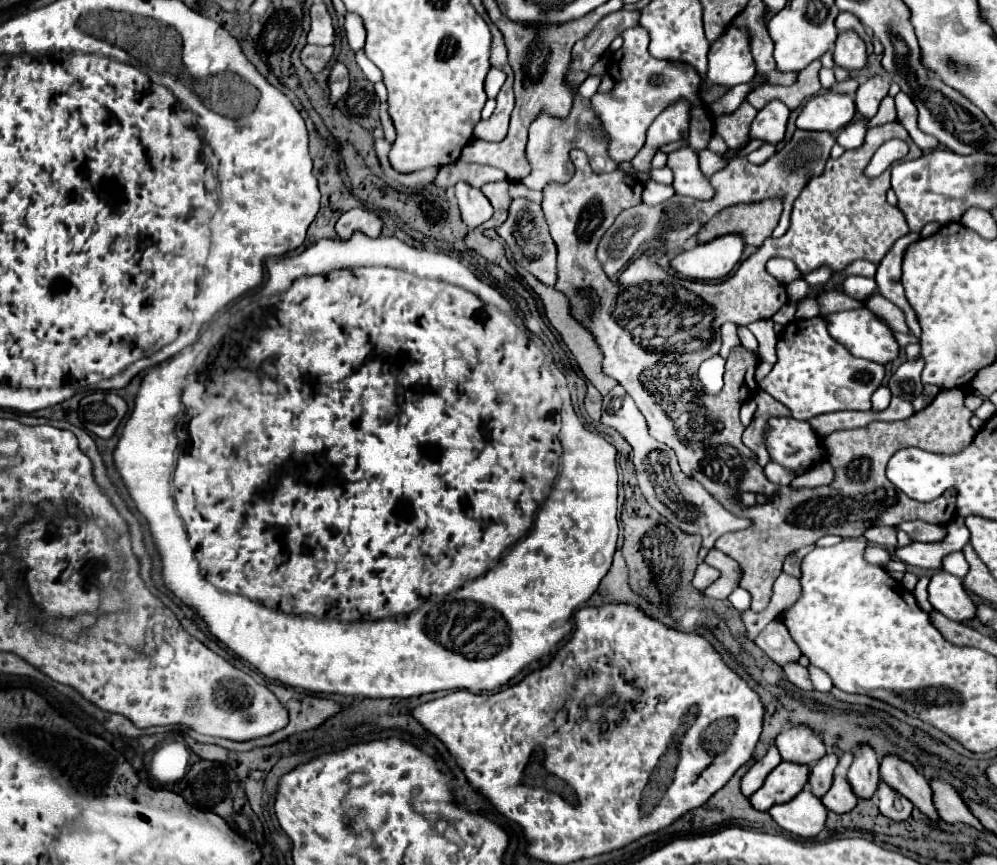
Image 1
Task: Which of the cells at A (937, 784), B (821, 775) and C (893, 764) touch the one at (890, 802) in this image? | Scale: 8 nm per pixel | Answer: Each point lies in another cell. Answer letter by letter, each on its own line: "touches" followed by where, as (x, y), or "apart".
A: apart
B: apart
C: touches (897, 791)

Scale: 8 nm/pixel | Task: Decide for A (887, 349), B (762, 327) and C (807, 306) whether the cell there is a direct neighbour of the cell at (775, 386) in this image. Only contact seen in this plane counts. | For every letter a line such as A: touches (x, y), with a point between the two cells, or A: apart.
A: touches (844, 346)
B: touches (776, 351)
C: touches (806, 318)

